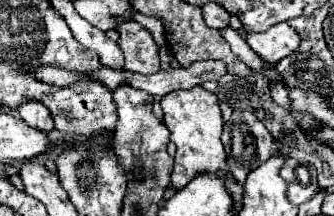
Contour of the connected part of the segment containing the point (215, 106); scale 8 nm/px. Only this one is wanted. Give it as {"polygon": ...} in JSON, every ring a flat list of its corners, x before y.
{"polygon":[[201,86,189,90,175,90,161,98,161,108,165,112,165,126,171,132,171,140,177,146,175,166,171,174,171,184,179,190,183,188,197,172,213,172,213,170,229,170,227,154,221,144,223,116,219,110,219,100,215,94,207,92]]}

